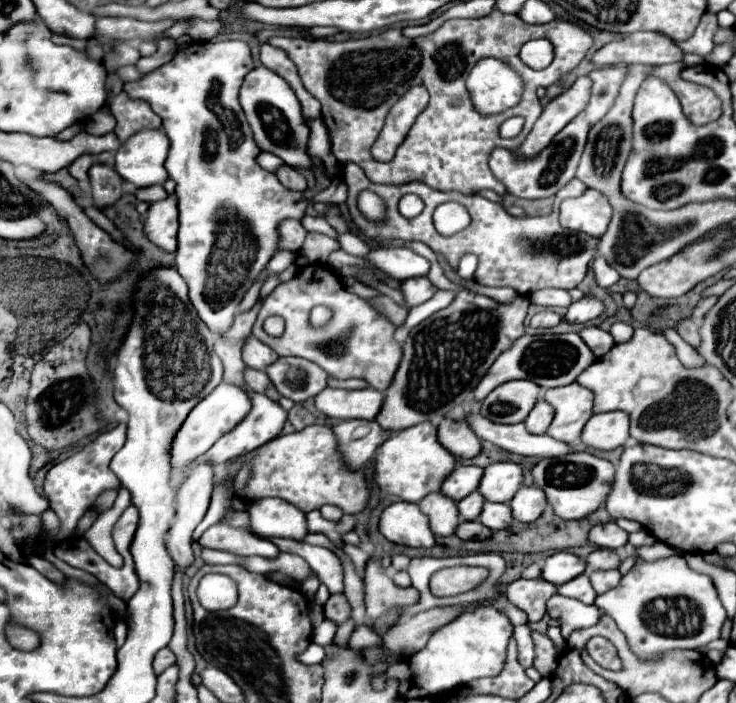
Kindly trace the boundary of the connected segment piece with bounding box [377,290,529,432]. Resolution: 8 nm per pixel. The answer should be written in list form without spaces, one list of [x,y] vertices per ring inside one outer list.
[[[461,290],[447,308],[413,328],[405,340],[399,370],[385,392],[385,404],[377,416],[381,428],[397,432],[425,420],[437,424],[451,412],[451,406],[461,404],[497,356],[525,334],[527,306],[527,296],[517,296],[513,302],[501,304],[489,296]]]

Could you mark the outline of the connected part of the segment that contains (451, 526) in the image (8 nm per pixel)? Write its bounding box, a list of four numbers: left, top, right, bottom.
[417,492,461,536]

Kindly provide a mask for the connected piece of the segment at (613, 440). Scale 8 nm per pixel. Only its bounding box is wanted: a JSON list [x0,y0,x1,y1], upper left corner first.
[581,412,629,450]

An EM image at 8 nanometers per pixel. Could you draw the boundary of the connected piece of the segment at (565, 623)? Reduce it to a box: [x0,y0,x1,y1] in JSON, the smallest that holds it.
[547,594,601,639]

